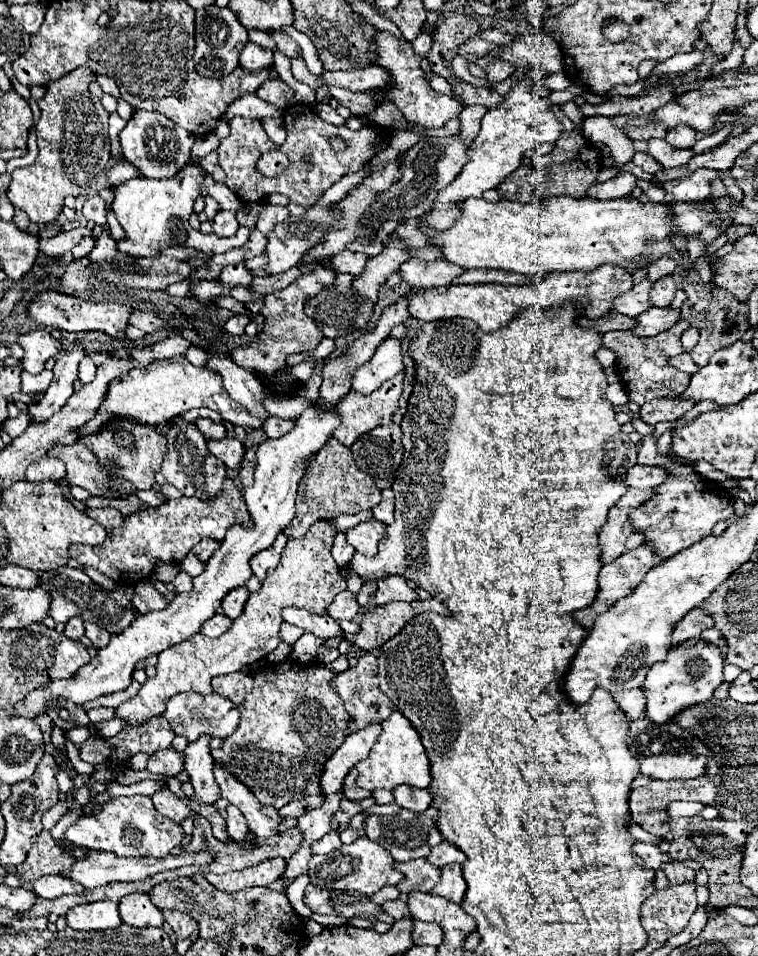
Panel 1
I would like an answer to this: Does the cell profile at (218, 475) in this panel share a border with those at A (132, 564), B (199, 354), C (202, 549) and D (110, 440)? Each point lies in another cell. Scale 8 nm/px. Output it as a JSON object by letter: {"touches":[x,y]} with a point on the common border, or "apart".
{"A":{"touches":[210,498]},"B":"apart","C":"apart","D":{"touches":[165,452]}}

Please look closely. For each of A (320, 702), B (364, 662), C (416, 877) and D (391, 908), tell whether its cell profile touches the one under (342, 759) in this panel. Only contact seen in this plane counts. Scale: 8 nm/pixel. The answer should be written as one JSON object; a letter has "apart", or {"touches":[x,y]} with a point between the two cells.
{"A":{"touches":[324,764]},"B":{"touches":[364,728]},"C":"apart","D":"apart"}

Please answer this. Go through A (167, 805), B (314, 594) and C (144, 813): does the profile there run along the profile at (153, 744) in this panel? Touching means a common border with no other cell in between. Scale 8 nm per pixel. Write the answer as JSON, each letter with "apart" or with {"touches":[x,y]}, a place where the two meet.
{"A":"apart","B":{"touches":[145,721]},"C":"apart"}

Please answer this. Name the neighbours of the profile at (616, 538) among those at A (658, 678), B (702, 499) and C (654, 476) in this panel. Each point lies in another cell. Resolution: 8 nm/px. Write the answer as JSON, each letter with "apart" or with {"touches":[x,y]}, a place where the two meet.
{"A":"apart","B":{"touches":[632,510]},"C":{"touches":[637,487]}}

